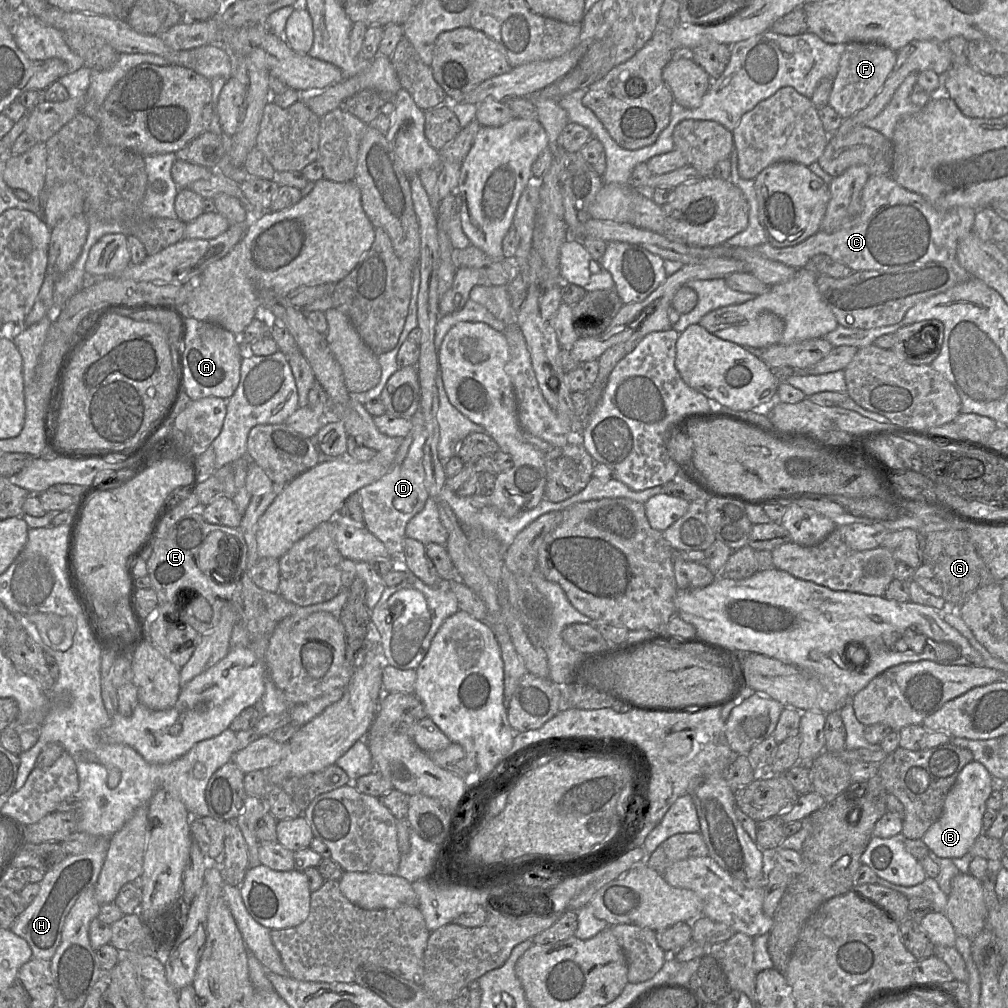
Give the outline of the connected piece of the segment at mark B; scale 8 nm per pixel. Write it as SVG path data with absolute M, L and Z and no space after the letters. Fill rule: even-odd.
M972 760L959 773L947 794L940 818L927 830L922 841L940 858L961 858L968 854L982 833L982 819L987 810L986 801L993 791L993 777L981 763Z

